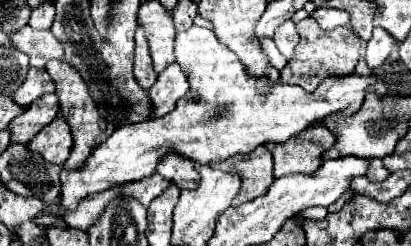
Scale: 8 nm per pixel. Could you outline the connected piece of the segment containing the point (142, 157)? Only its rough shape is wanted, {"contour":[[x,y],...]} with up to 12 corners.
{"contour":[[213,31],[177,33],[189,93],[63,169],[45,227],[91,193],[149,177],[169,149],[201,165],[353,115],[373,75],[249,77]]}

